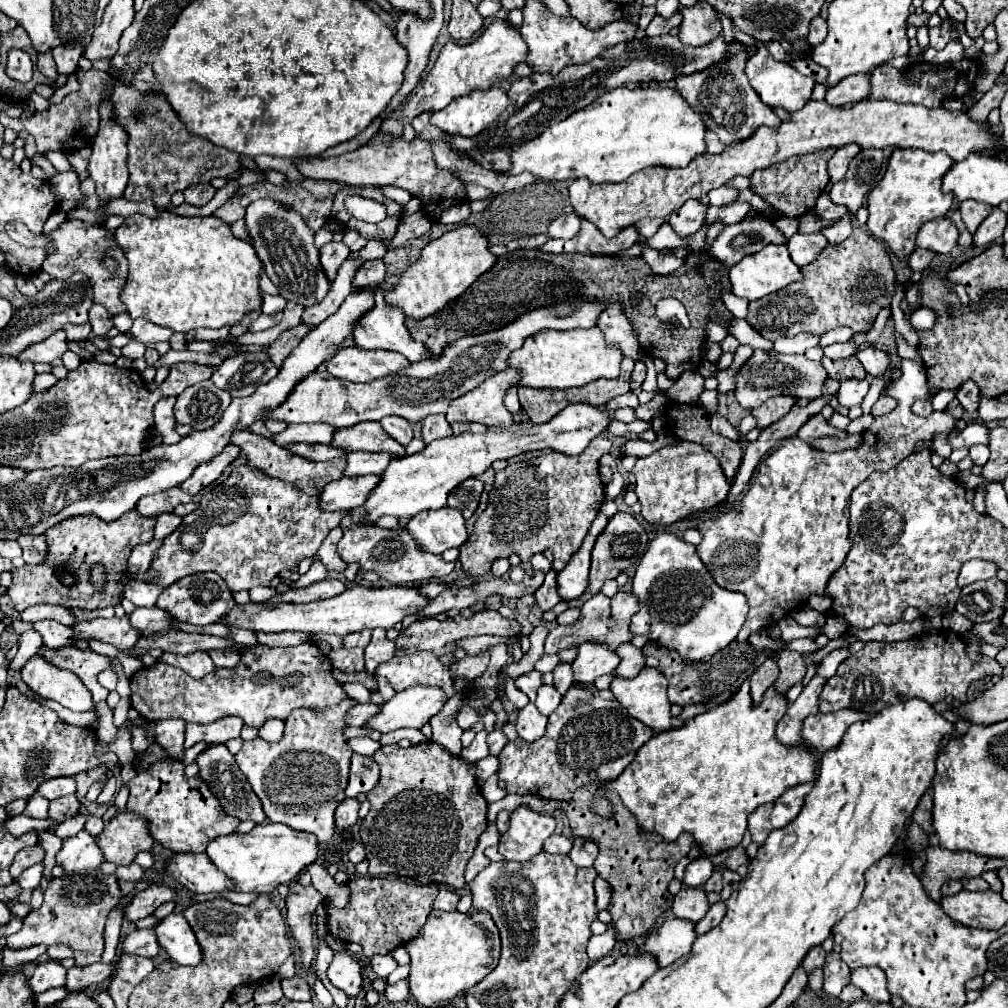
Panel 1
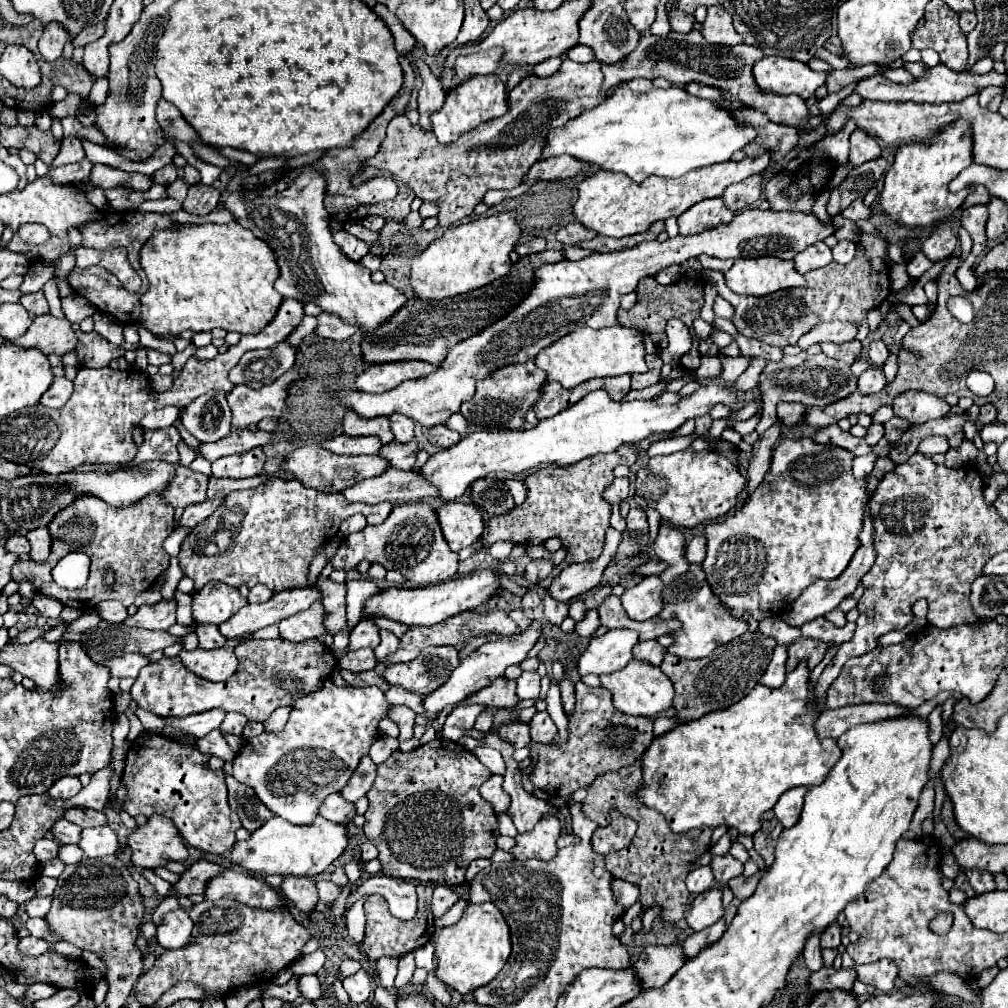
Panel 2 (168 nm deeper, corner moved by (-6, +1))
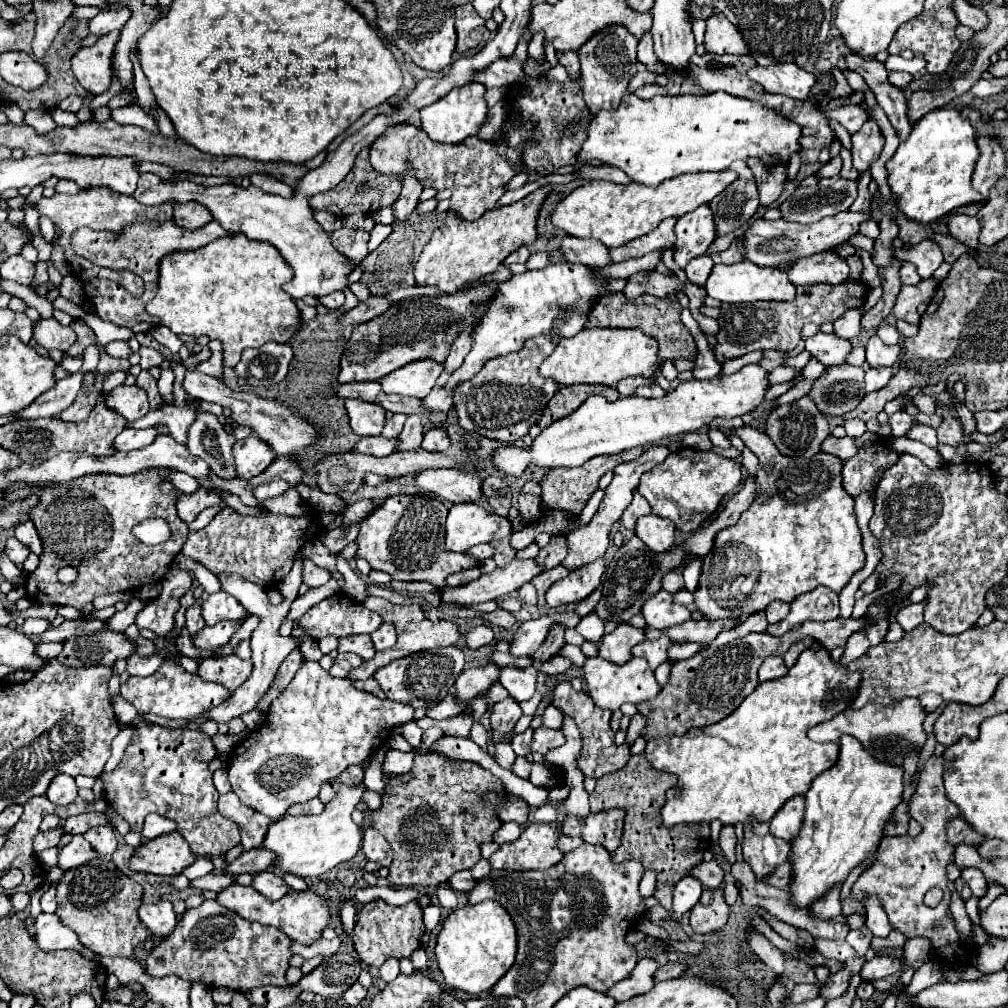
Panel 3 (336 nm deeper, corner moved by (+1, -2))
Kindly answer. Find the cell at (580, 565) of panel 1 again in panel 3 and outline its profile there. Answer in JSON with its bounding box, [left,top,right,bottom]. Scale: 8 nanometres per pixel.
[546,560,604,608]

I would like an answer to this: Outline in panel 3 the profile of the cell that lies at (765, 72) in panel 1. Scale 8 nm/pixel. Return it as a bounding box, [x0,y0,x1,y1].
[748,64,816,100]

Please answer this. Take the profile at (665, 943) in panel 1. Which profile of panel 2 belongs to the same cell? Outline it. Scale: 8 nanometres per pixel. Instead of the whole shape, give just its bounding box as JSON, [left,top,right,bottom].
[635,943,685,989]

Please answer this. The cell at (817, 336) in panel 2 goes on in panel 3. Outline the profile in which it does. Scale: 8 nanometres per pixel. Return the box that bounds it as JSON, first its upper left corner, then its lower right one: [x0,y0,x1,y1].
[834,308,864,340]

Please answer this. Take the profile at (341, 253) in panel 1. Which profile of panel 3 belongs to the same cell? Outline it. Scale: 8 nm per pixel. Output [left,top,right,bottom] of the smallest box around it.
[332,228,370,264]

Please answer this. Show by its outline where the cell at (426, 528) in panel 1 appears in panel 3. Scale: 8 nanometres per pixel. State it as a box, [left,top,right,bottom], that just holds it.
[446,504,510,552]

